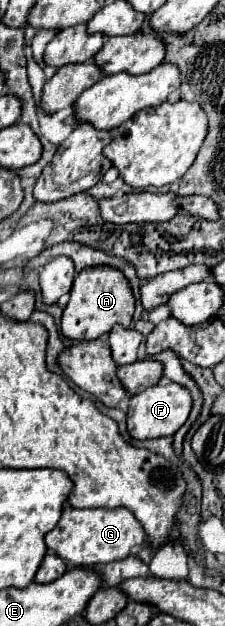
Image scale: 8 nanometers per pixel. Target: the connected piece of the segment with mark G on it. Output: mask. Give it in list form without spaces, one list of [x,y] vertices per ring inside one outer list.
[[[66,506],[64,514],[54,530],[50,530],[44,540],[50,550],[54,550],[64,562],[72,566],[96,566],[126,558],[130,550],[144,544],[146,532],[134,518],[134,514],[124,508],[72,508]]]

